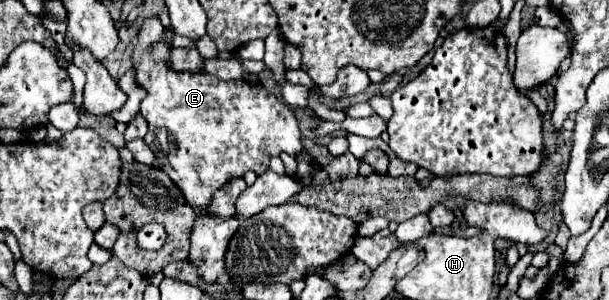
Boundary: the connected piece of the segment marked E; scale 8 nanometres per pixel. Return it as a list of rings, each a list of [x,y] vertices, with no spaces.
[[[159,16],[145,18],[143,24],[141,24],[141,30],[139,30],[139,34],[137,34],[137,44],[135,44],[133,54],[131,54],[131,66],[135,68],[135,82],[137,82],[137,86],[141,86],[143,90],[147,90],[147,96],[145,96],[143,102],[141,102],[141,116],[147,120],[149,132],[147,132],[147,136],[145,136],[143,140],[151,146],[151,150],[153,150],[153,154],[155,154],[155,160],[157,160],[157,168],[161,168],[165,174],[169,174],[169,178],[171,178],[171,180],[175,182],[175,186],[181,190],[185,202],[199,212],[199,216],[195,218],[195,224],[193,224],[193,228],[191,228],[191,258],[193,258],[193,262],[197,262],[197,270],[201,270],[201,276],[205,276],[207,282],[215,282],[217,276],[225,272],[225,246],[229,244],[229,238],[231,238],[233,232],[237,230],[239,220],[237,220],[237,218],[221,220],[221,218],[217,218],[217,216],[211,216],[211,214],[207,212],[207,208],[209,208],[209,204],[211,204],[213,194],[215,194],[219,188],[227,186],[233,178],[243,178],[245,172],[249,172],[249,170],[255,172],[257,176],[265,174],[265,172],[269,170],[269,158],[271,158],[271,156],[279,156],[281,152],[287,152],[289,156],[295,158],[295,156],[303,150],[301,132],[299,132],[297,118],[295,118],[295,114],[291,112],[291,108],[289,108],[287,104],[283,104],[277,96],[273,96],[271,92],[267,92],[261,84],[257,84],[257,82],[255,82],[255,84],[249,84],[249,82],[223,82],[223,80],[217,80],[217,78],[211,76],[211,74],[175,72],[175,70],[171,70],[171,66],[169,66],[169,52],[171,52],[171,46],[169,46],[167,40],[165,40],[165,28],[163,28],[163,24],[159,22]]]

